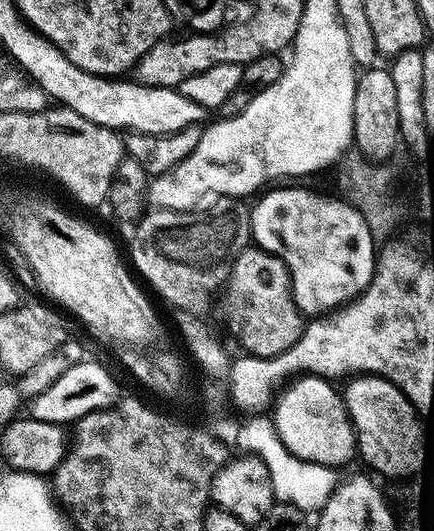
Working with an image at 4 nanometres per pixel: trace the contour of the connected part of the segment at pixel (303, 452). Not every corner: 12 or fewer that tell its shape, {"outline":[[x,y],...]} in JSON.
{"outline":[[293,380],[270,418],[298,459],[339,467],[356,432],[331,380]]}

